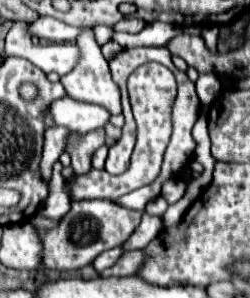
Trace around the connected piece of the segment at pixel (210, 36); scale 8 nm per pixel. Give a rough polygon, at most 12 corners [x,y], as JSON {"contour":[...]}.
{"contour":[[217,26],[203,28],[201,36],[209,50],[215,50],[219,28]]}

